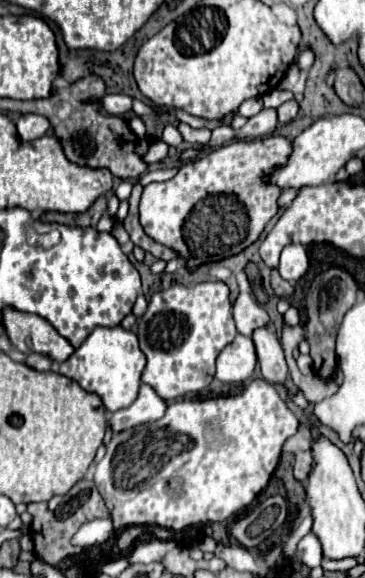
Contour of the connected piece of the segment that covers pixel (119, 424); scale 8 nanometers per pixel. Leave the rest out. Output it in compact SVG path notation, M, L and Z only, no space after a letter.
M142 383L138 399L130 407L112 413L110 425L114 431L124 431L142 423L150 423L160 419L166 413L166 407L166 401L150 385Z

